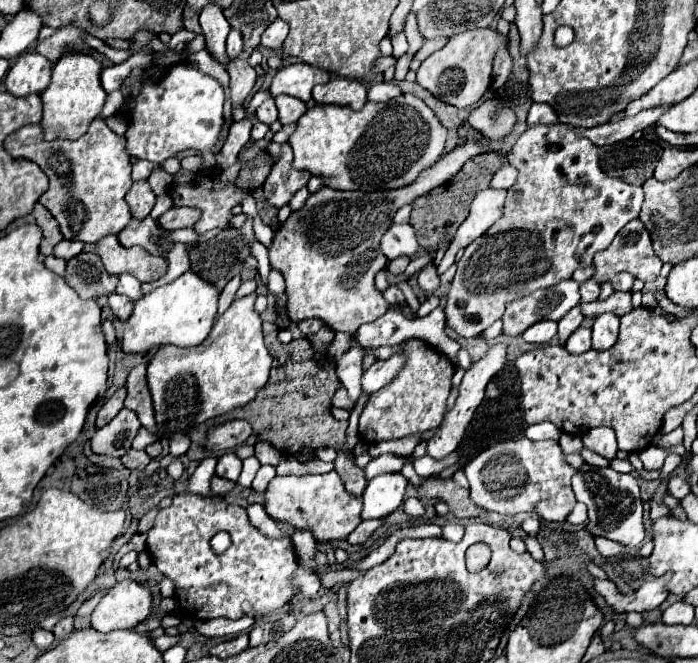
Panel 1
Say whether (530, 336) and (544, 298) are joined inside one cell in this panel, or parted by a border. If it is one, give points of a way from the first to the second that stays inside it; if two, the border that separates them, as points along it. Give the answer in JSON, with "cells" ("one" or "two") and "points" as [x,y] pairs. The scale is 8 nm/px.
{"cells":"two","points":[[522,335],[529,327],[532,327],[535,323],[538,323],[539,321],[553,320],[558,322]]}

